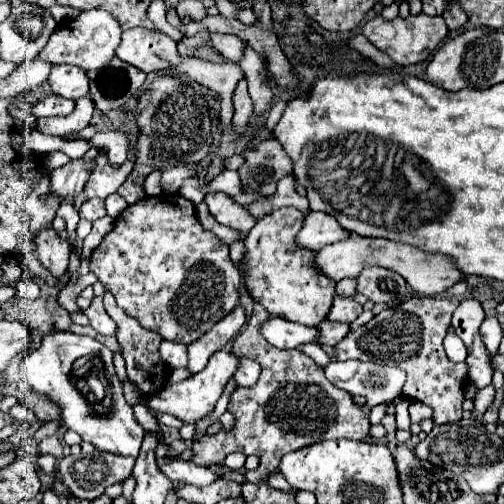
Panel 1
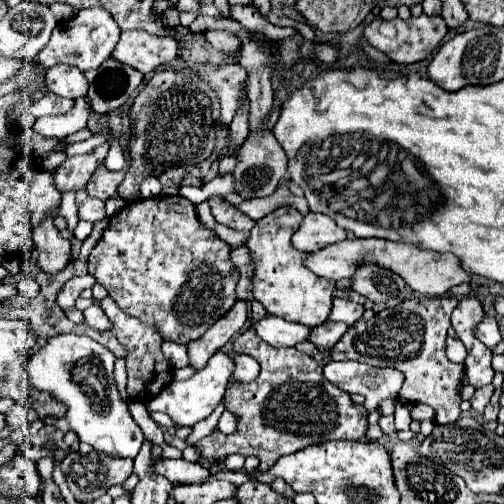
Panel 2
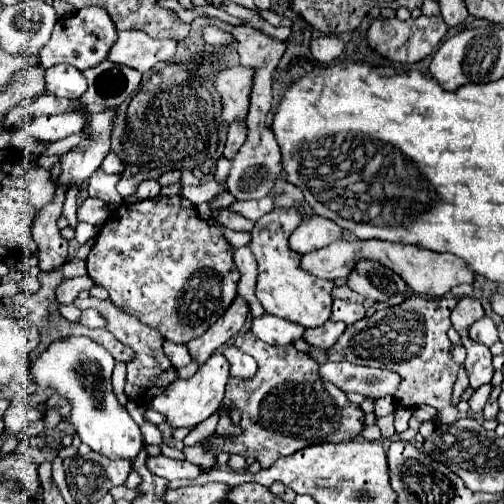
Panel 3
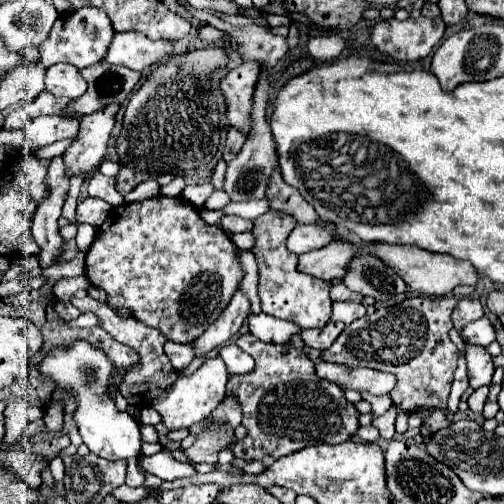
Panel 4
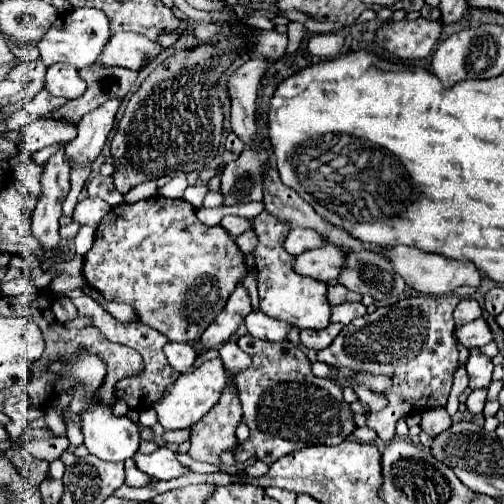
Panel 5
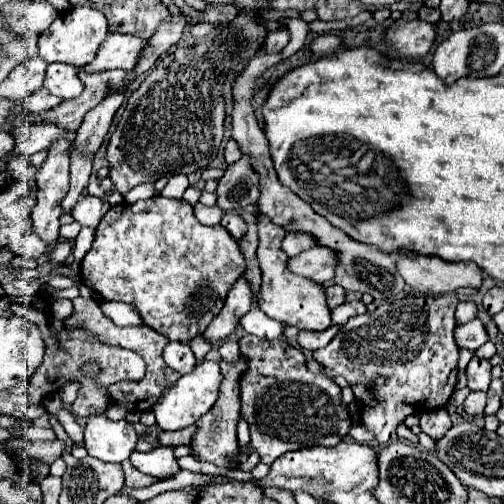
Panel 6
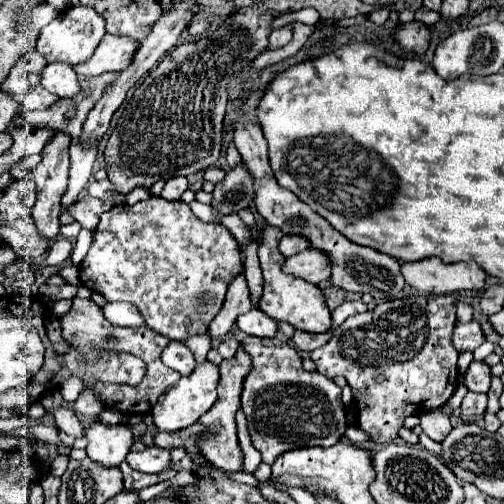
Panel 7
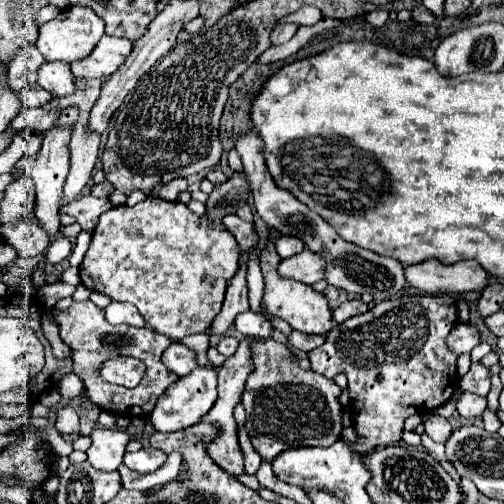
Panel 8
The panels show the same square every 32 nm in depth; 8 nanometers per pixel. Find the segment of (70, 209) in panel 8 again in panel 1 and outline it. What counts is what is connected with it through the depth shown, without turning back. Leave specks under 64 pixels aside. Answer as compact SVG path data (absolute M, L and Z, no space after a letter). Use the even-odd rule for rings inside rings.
M92 198L92 200L86 200L86 202L82 204L82 208L80 208L80 218L86 218L86 220L90 220L90 222L94 222L94 220L98 220L98 218L102 218L102 216L106 216L104 200Z

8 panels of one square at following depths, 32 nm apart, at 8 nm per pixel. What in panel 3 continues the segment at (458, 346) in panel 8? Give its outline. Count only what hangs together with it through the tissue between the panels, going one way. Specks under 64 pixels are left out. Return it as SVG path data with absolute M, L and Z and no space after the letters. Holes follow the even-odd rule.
M484 316L482 320L478 320L476 324L472 324L470 328L470 336L478 342L482 342L484 346L492 346L494 342L498 342L498 330L496 330L496 324L492 318Z

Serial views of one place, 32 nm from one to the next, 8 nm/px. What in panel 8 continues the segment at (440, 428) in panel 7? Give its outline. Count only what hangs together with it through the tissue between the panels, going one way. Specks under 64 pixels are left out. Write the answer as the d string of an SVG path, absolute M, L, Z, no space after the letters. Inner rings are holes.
M430 412L430 414L424 414L422 416L422 426L424 426L424 432L434 440L434 442L446 442L448 440L448 434L452 432L452 426L448 422L448 418L436 414L436 412Z

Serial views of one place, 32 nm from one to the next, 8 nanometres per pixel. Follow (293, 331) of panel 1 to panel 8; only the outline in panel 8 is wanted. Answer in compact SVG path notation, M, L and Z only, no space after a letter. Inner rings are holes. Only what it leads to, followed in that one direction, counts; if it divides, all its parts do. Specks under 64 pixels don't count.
M248 310L240 316L236 316L234 328L240 334L250 336L250 338L270 338L270 334L274 330L272 322L262 312L254 312L254 310Z

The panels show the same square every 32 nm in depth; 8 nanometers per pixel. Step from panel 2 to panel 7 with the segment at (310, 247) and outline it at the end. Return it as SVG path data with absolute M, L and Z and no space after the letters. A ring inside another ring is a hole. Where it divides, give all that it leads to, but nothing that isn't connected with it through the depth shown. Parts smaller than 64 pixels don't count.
M286 234L282 240L280 240L280 252L284 252L286 258L302 252L308 248L308 240L304 240L304 236L292 236L292 234Z

